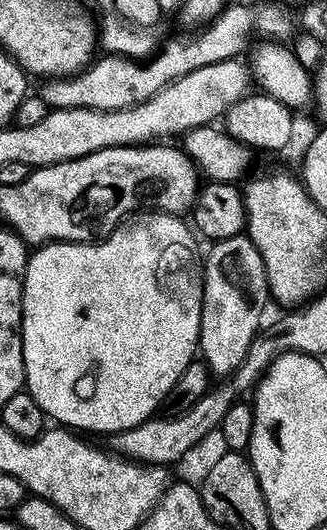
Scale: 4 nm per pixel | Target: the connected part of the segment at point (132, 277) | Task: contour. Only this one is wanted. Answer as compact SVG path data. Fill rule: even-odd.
M162 211L134 218L116 226L113 233L104 239L93 242L47 242L39 245L38 250L26 260L24 292L22 293L22 351L26 369L25 389L40 404L47 419L56 421L74 432L91 430L94 434L119 434L121 430L136 428L142 422L155 417L161 407L164 396L180 380L184 368L195 361L199 353L200 312L202 311L202 266L200 254L196 252L197 237L193 229L175 214Z

